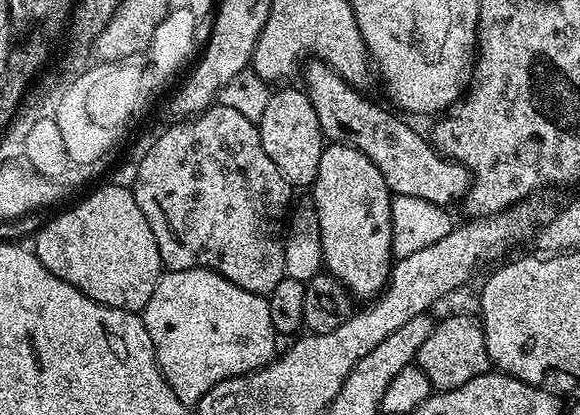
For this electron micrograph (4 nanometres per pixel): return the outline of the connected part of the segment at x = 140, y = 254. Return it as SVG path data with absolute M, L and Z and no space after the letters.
M128 185L101 186L94 194L87 195L82 202L75 203L70 210L55 215L38 232L35 253L37 259L52 274L59 276L59 280L79 288L79 292L99 304L120 310L144 310L163 273L159 244L155 244L155 232L151 232L151 224L147 224L147 216L143 216L143 208L139 208Z

